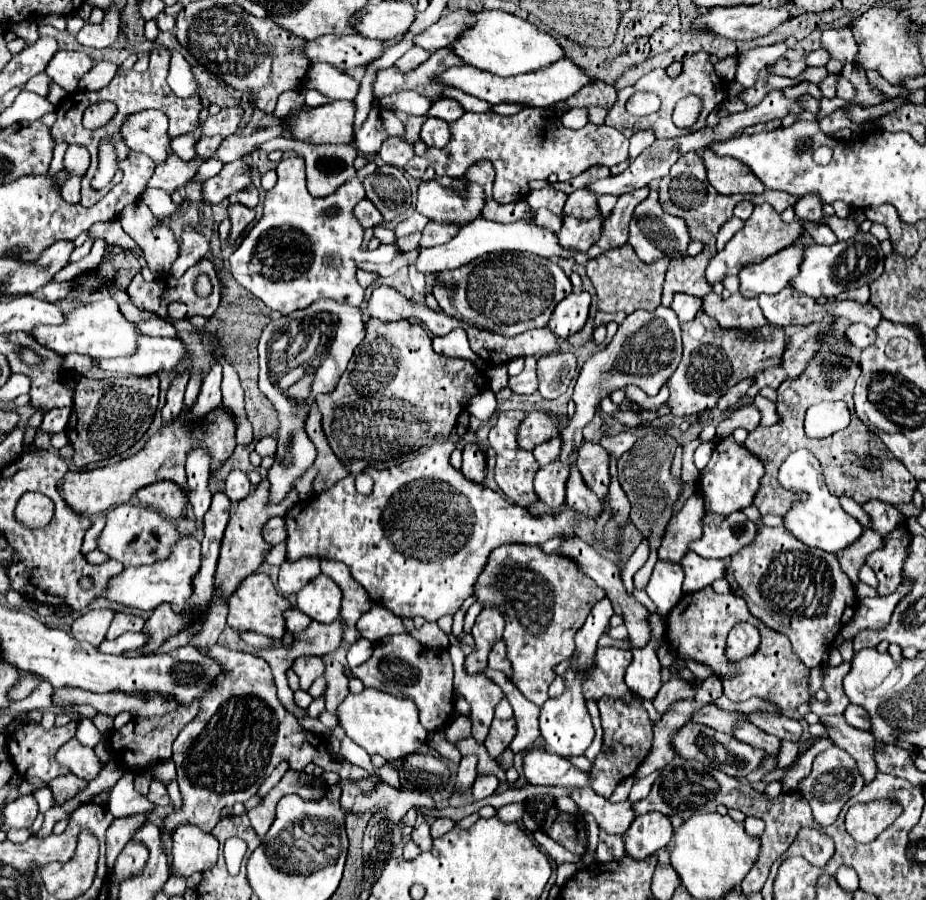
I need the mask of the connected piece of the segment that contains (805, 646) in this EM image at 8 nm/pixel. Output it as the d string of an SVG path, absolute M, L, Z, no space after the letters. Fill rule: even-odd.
M759 527L755 541L727 559L727 581L731 593L745 599L753 617L789 637L793 653L809 669L821 665L821 655L827 653L833 635L855 613L851 581L841 571L835 555L803 545L783 527Z

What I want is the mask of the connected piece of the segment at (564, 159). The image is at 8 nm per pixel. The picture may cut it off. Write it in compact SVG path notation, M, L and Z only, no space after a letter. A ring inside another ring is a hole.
M551 105L547 109L539 109L539 107L525 107L515 115L503 117L497 113L465 113L459 121L451 123L451 141L443 147L443 149L427 149L425 157L425 167L427 163L433 165L435 173L453 177L453 179L463 179L463 173L477 161L491 161L495 167L495 183L493 183L493 199L497 203L511 203L511 201L519 201L525 199L529 193L529 181L533 179L547 179L551 173L555 173L559 177L559 181L567 181L571 177L581 175L583 171L587 171L593 165L605 165L605 167L613 167L621 161L627 159L627 147L629 147L629 139L619 133L619 130L606 125L587 125L583 129L567 129L561 125L561 111L559 105Z

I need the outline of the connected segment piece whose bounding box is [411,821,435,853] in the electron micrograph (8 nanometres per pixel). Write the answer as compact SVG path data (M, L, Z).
M425 821L416 830L412 831L412 839L416 845L423 851L431 851L435 853L433 849L433 839L430 835L430 825Z

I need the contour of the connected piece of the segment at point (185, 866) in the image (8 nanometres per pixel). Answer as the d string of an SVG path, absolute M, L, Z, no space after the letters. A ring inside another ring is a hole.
M181 825L173 833L173 871L189 877L195 871L207 871L217 863L219 841L195 825Z

